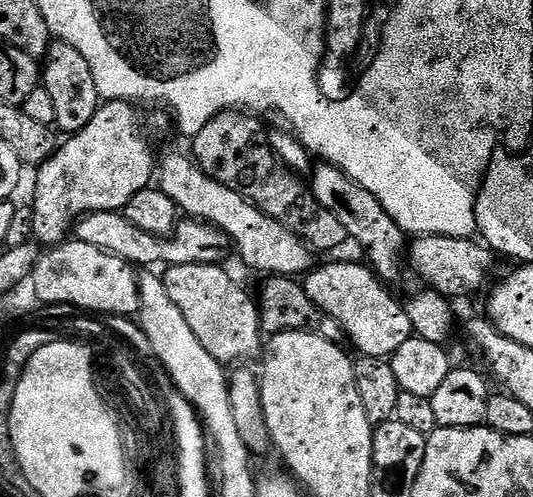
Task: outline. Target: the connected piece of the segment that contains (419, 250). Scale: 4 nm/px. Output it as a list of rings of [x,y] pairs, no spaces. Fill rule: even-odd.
[[[419,235],[411,238],[408,243],[409,270],[415,271],[426,282],[423,284],[429,290],[438,291],[451,301],[457,301],[461,295],[474,295],[482,286],[485,288],[491,282],[494,259],[496,260],[495,252],[477,238]]]

